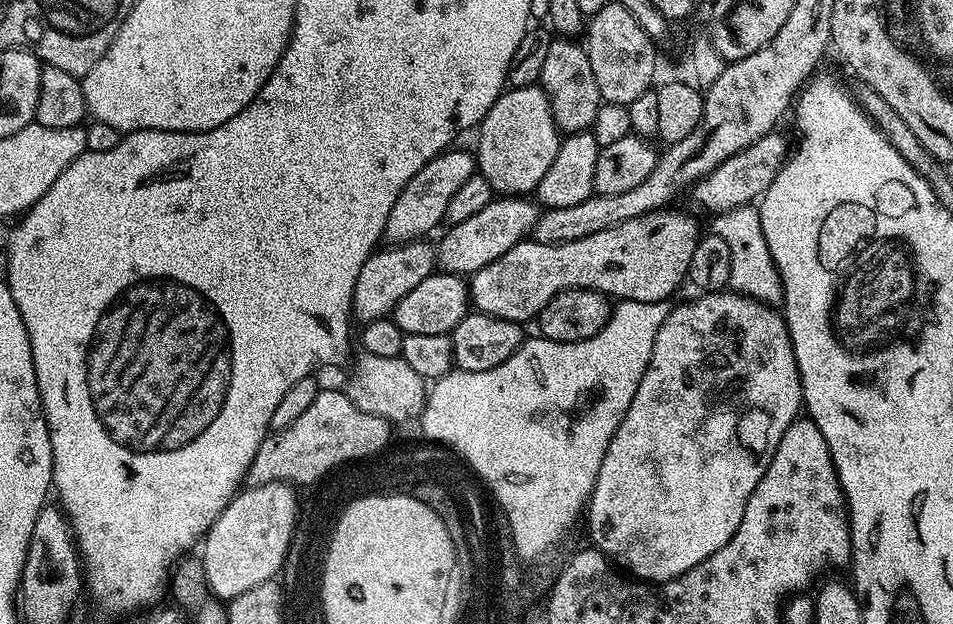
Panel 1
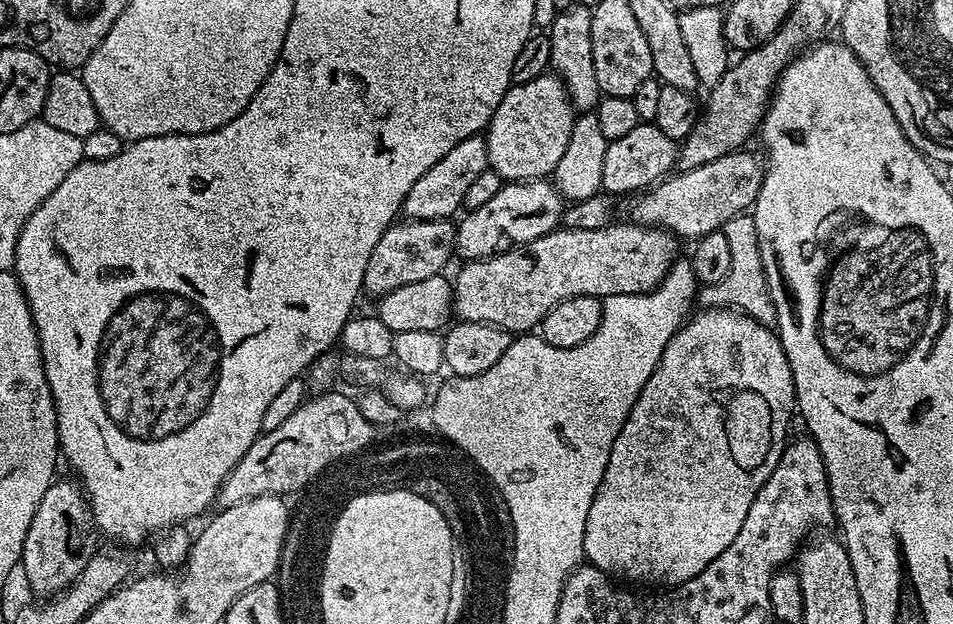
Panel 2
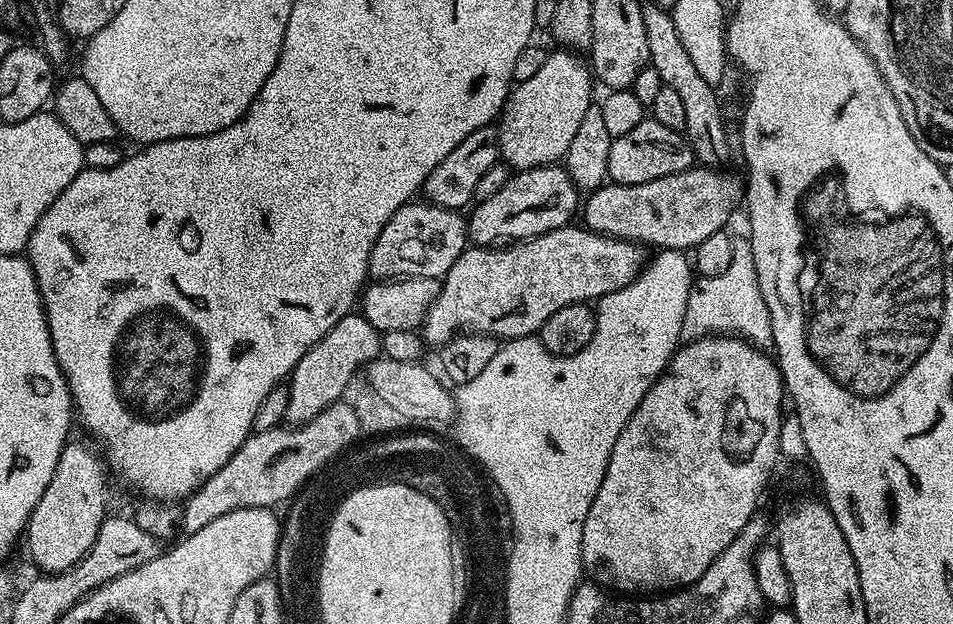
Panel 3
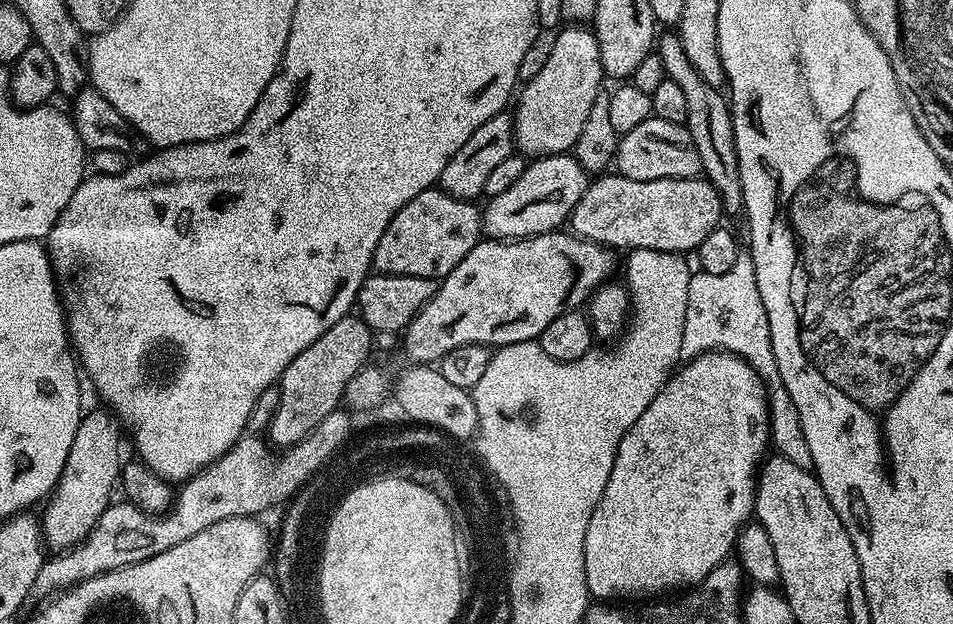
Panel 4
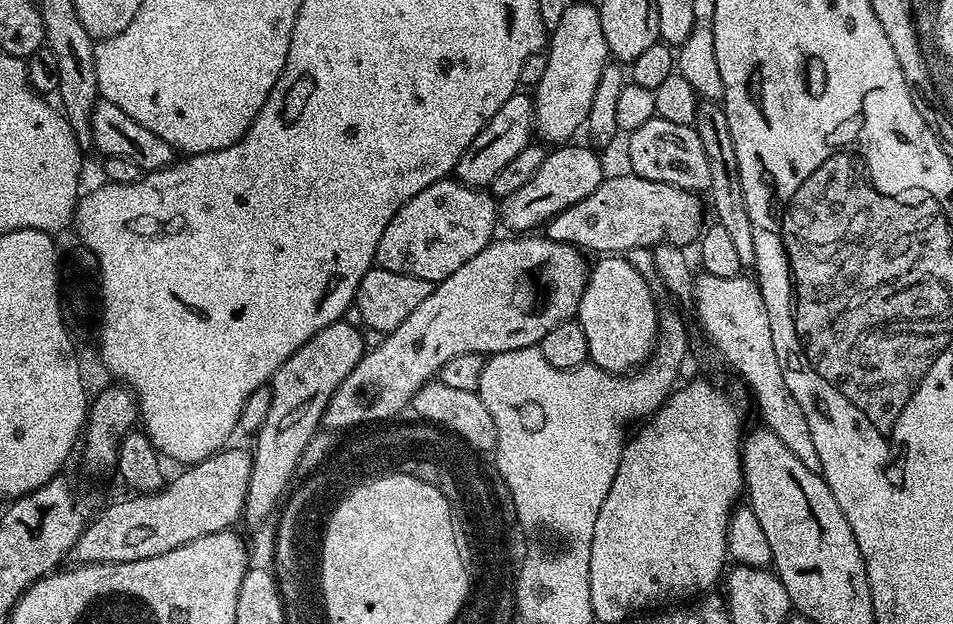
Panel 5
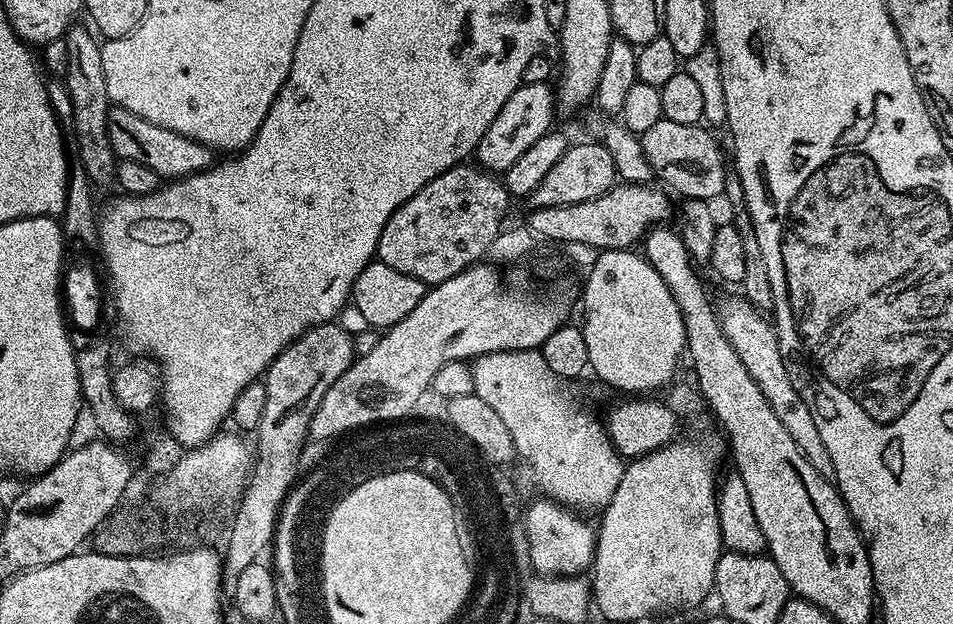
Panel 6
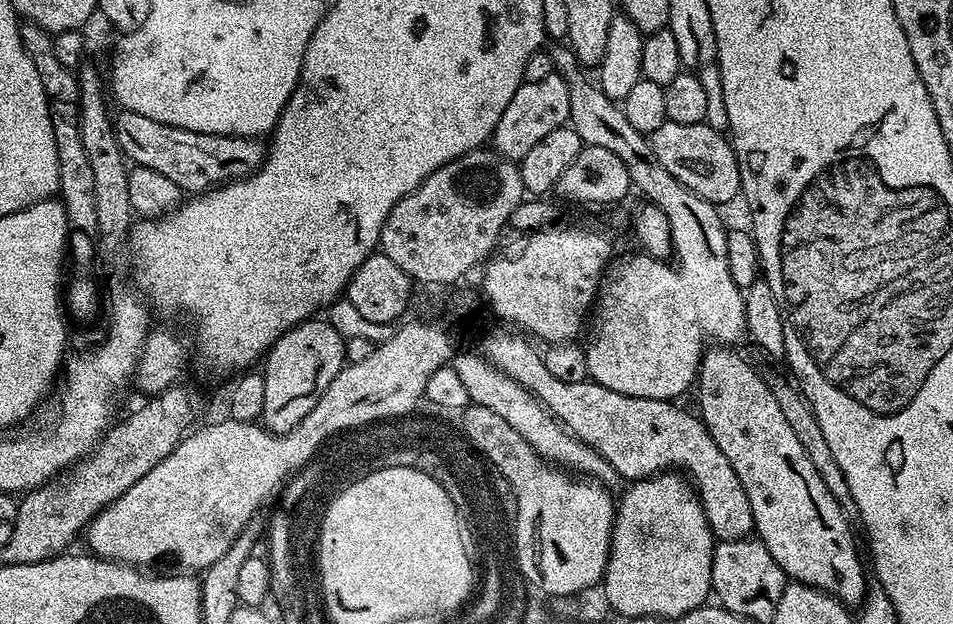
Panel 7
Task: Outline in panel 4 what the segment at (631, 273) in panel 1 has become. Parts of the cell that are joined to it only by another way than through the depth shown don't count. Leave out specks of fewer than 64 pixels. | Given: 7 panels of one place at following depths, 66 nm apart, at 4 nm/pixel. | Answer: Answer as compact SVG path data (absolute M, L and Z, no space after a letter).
M568 230L547 232L541 236L525 236L522 240L511 242L481 238L474 246L474 250L470 250L470 254L466 254L466 258L462 258L462 262L458 262L458 266L454 266L454 270L450 270L450 274L439 281L434 298L430 298L430 302L426 302L424 309L408 323L408 327L402 333L402 352L404 348L405 354L412 359L411 363L413 365L427 364L432 366L442 359L447 352L458 346L486 344L496 348L505 348L507 344L536 340L542 334L542 330L546 330L546 326L550 326L550 322L554 322L554 318L558 318L558 314L579 309L591 297L592 293L611 277L608 275L616 268L616 260L612 256L615 256L613 249L605 247L603 244L595 244L593 241L584 240Z

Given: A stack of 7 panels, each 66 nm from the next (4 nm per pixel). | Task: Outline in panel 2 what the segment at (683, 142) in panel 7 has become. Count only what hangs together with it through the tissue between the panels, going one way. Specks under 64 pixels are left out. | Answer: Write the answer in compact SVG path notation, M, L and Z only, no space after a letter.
M637 122L630 134L622 134L618 139L608 141L606 158L602 158L603 191L608 194L639 193L665 179L677 164L677 141L666 138L666 134L662 134L654 122Z

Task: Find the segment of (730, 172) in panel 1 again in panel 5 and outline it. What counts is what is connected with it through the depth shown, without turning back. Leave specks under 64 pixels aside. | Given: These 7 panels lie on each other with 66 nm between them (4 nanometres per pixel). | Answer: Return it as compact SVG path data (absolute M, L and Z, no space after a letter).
M625 174L625 176L612 176L605 177L605 180L599 184L598 189L594 193L587 195L581 202L576 202L574 206L567 207L566 210L560 211L554 219L548 221L544 228L544 234L552 241L562 241L567 244L572 244L581 250L594 251L595 254L603 255L619 255L627 254L631 248L650 248L653 249L657 244L674 244L677 246L689 246L688 244L695 245L699 241L705 227L706 219L704 220L704 208L706 212L706 204L700 201L701 197L695 192L690 190L682 190L678 186L670 186L666 182L654 182L650 178L642 178L641 176L633 176Z

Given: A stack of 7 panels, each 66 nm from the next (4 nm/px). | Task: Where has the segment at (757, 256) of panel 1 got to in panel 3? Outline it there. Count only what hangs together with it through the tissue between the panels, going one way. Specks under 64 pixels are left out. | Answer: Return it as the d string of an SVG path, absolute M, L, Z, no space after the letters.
M733 237L733 257L729 269L716 276L697 277L690 288L686 300L686 318L682 320L683 343L699 340L708 335L736 335L741 339L756 345L756 324L764 324L768 332L773 334L773 324L770 322L770 310L758 286L757 268L754 266L752 241L749 237Z

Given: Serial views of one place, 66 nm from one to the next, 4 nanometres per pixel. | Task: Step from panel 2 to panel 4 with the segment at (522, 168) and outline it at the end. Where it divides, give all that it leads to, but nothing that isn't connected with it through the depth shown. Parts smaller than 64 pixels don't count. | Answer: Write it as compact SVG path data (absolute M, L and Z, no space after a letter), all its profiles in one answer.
M564 26L555 36L556 41L551 41L548 49L546 66L519 89L516 108L514 104L514 144L528 158L571 153L578 134L582 134L582 126L586 126L590 106L602 95L600 83L606 80L602 54L598 52L596 33L591 27Z

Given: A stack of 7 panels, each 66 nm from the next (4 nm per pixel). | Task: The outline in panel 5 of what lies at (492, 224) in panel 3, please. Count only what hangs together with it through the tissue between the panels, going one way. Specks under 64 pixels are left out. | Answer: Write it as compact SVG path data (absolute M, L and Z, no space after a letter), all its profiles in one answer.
M569 142L556 147L545 155L542 166L534 170L534 178L525 182L514 194L503 197L498 204L498 216L512 234L528 234L544 226L555 218L560 211L581 202L587 195L594 193L605 180L604 164L588 148L577 142Z

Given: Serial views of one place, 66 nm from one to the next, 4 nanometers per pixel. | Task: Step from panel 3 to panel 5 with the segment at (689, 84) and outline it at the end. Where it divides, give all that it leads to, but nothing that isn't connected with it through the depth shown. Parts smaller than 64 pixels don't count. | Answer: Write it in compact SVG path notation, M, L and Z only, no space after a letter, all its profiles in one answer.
M701 102L696 111L694 125L698 138L702 138L702 150L710 158L710 186L707 191L712 195L710 208L716 211L715 223L726 226L726 231L738 253L740 267L744 270L755 269L754 226L750 226L750 214L746 198L742 194L742 174L738 170L738 154L734 150L734 138L730 138L730 122L726 122L723 107L716 102Z

